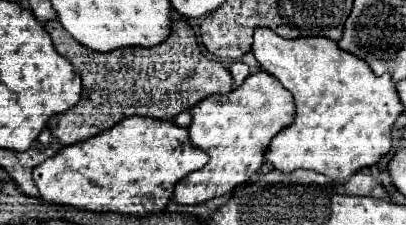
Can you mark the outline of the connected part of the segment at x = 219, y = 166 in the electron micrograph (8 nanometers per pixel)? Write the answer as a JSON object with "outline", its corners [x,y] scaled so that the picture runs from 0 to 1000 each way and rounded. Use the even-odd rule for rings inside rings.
{"outline":[[[658,320],[618,329],[589,391],[559,427],[525,427],[470,480],[475,542],[461,569],[480,649],[515,684],[515,720],[456,782],[431,827],[431,898],[495,907],[520,880],[564,862],[579,827],[603,818],[653,720],[653,667],[707,560],[727,533],[722,427]]]}

